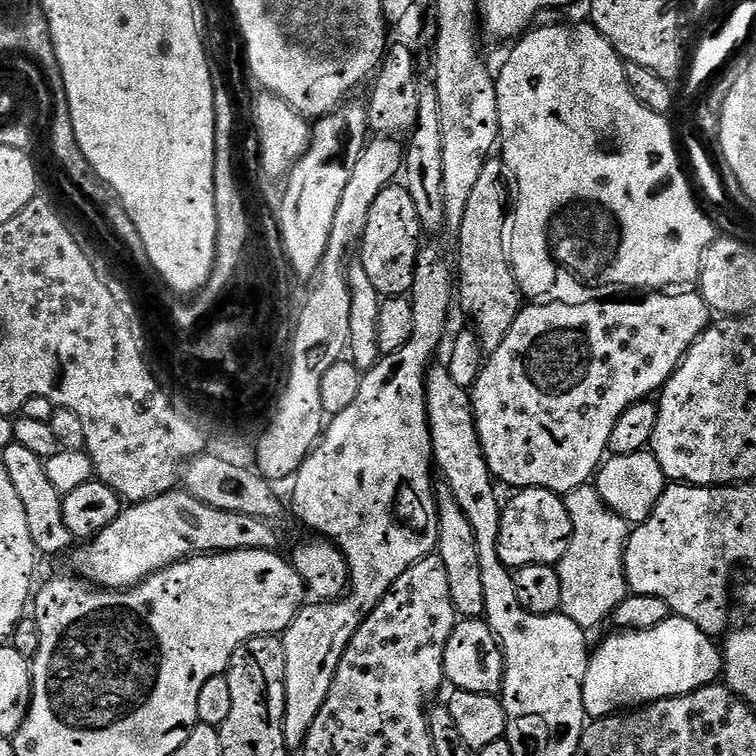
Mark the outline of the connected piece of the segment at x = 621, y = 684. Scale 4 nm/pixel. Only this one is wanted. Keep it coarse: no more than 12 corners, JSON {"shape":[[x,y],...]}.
{"shape":[[669,615],[591,653],[584,715],[600,720],[717,683],[724,658]]}

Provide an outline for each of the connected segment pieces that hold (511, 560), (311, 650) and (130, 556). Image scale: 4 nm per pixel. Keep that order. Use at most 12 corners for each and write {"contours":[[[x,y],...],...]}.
{"contours":[[[521,488],[503,505],[498,558],[559,565],[572,537],[564,496]],[[421,247],[414,334],[363,373],[291,511],[350,591],[282,633],[299,749],[342,654],[436,552],[426,378],[454,268]],[[173,490],[128,504],[71,553],[133,588],[193,554],[275,552],[275,523]]]}

